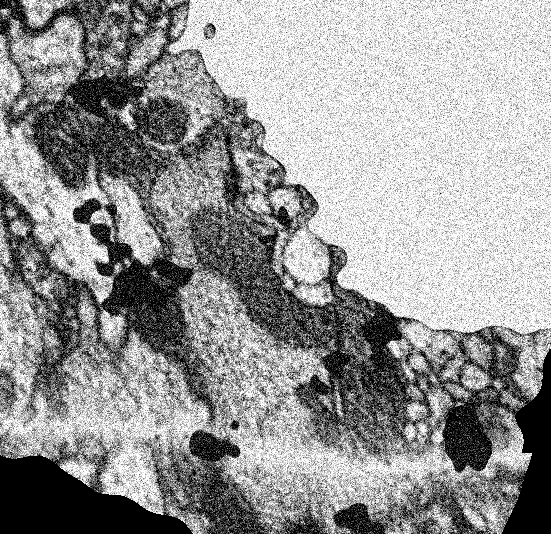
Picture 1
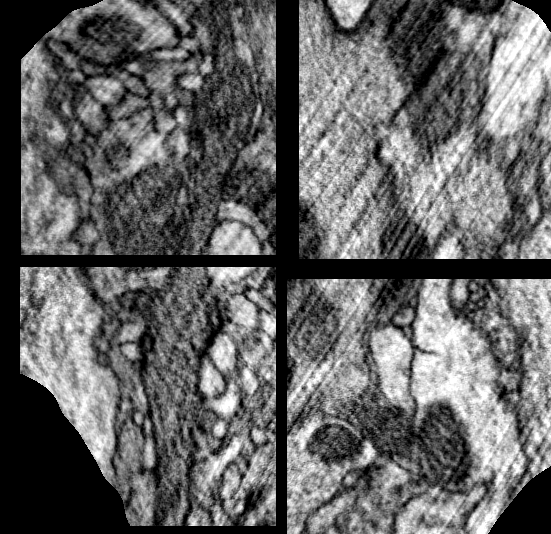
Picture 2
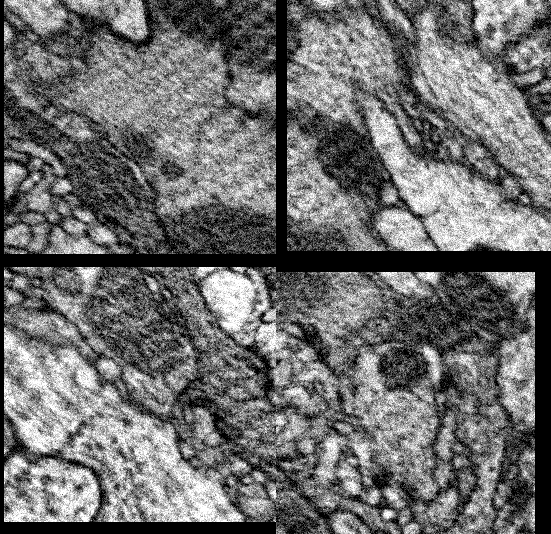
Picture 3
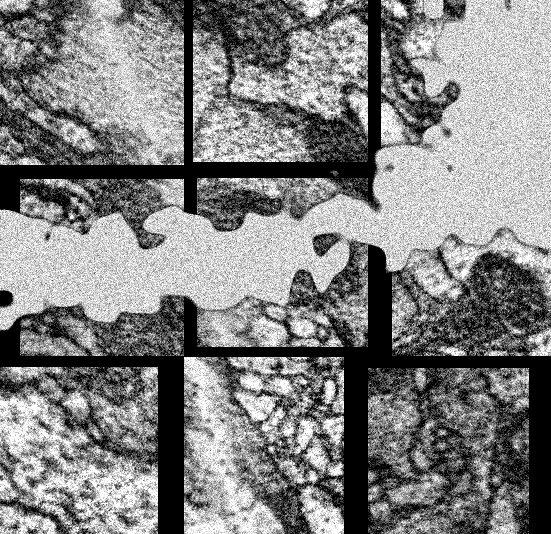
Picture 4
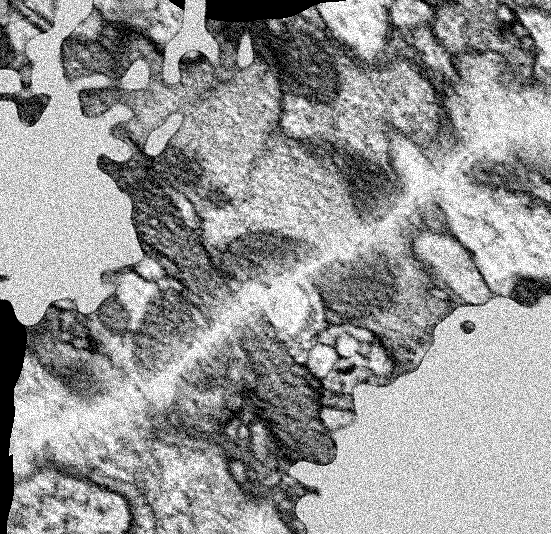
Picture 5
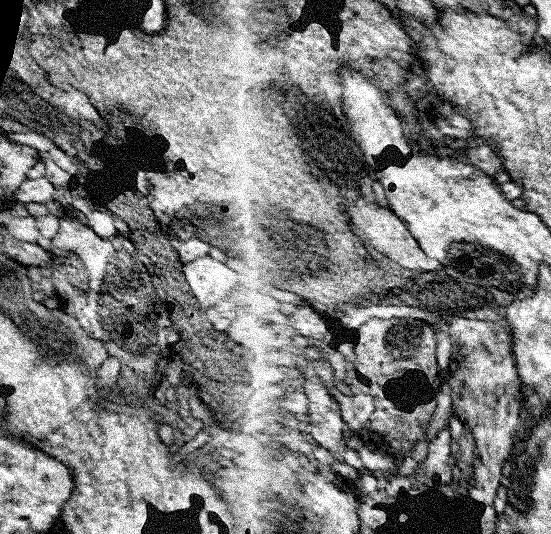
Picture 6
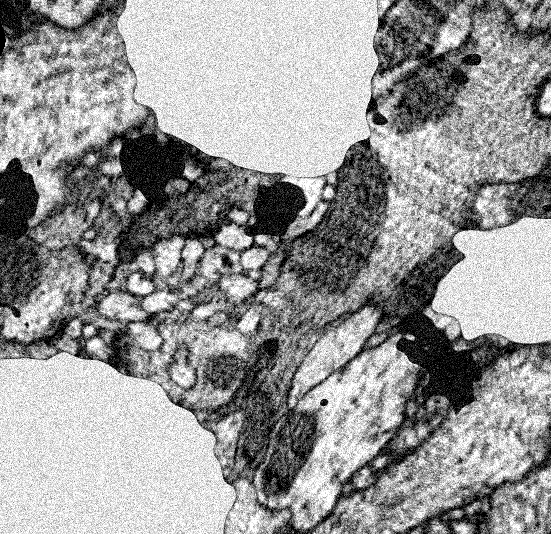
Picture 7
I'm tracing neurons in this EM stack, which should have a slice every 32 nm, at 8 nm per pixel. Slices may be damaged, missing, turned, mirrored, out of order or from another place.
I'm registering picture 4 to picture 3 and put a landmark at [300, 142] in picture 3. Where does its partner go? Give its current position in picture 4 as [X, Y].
[291, 138]

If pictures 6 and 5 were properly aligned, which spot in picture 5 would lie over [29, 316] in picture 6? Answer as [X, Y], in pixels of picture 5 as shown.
[54, 356]

